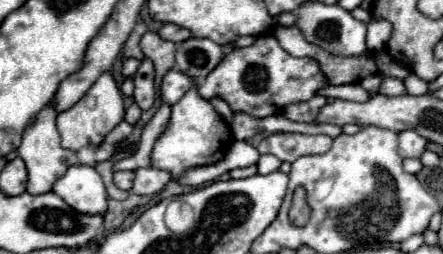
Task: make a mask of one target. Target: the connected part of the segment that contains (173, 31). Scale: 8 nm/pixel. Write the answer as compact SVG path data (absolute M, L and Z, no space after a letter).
M172 23L162 25L162 29L160 29L158 33L160 33L164 39L174 41L174 43L180 43L180 41L184 41L184 39L190 39L190 37L192 37L192 33L190 33L188 29L178 27L178 25L172 25Z

